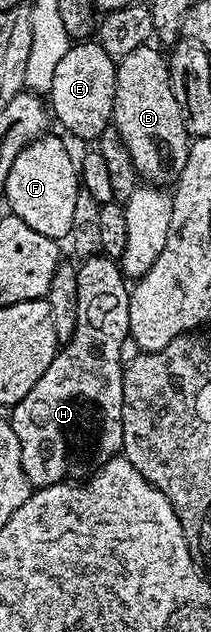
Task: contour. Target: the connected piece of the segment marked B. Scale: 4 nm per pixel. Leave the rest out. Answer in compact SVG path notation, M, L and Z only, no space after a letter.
M147 46L140 50L132 50L132 54L117 61L116 67L118 73L112 127L119 132L120 138L126 143L132 162L135 163L138 175L143 181L154 186L173 185L188 162L192 138L186 133L182 108L176 102L176 94L170 85L170 65L167 57L163 53L161 56L154 46Z

